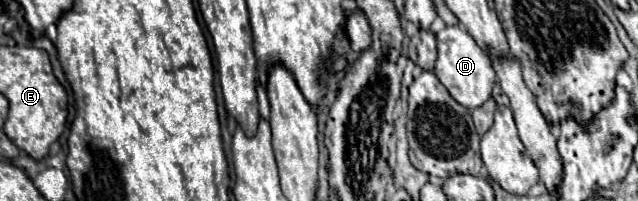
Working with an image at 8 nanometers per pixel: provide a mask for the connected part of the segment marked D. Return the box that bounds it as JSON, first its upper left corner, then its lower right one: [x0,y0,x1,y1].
[434,25,496,109]

